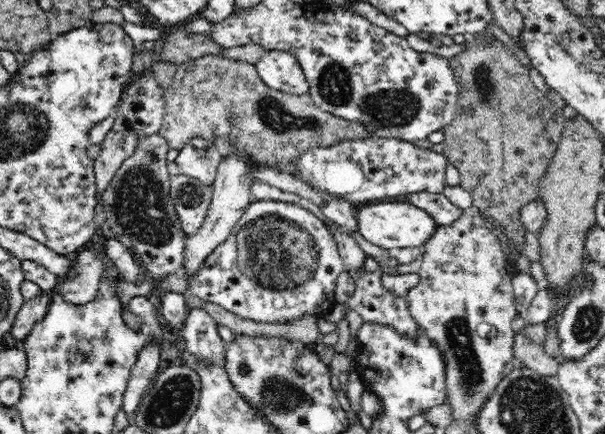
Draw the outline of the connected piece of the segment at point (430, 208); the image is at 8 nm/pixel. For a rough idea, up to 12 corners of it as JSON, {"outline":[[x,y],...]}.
{"outline":[[413,193],[406,201],[453,224],[464,211],[443,194]]}

